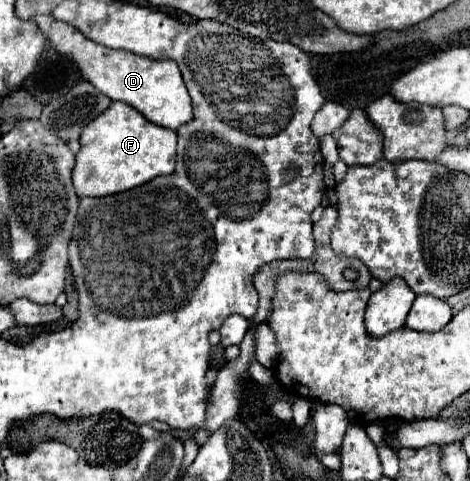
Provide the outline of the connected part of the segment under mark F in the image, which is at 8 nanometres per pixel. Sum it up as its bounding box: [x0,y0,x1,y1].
[73,102,177,198]

